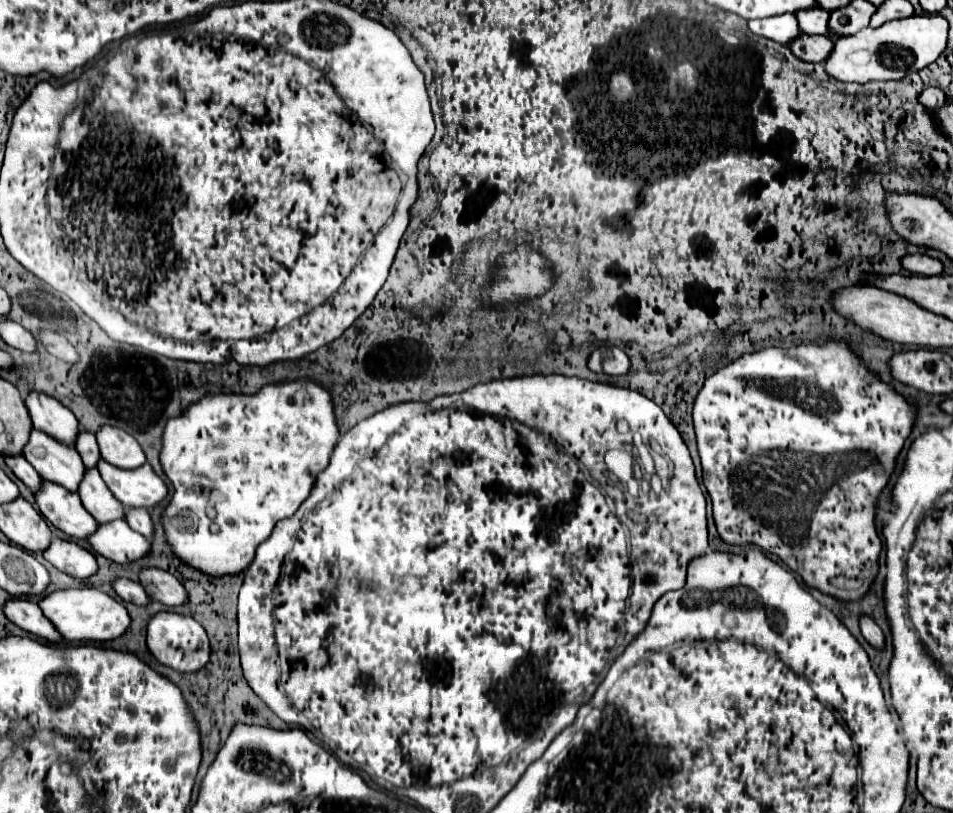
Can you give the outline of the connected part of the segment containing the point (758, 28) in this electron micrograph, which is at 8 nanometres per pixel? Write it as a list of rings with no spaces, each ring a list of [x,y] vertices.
[[[779,14],[779,16],[771,16],[763,20],[749,20],[747,26],[753,34],[775,40],[779,44],[789,44],[793,38],[801,34],[795,14]]]

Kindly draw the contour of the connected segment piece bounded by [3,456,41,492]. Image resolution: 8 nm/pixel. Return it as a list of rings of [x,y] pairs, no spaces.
[[[3,456],[5,458],[5,464],[13,470],[13,474],[27,486],[31,488],[33,492],[39,490],[41,486],[41,476],[35,472],[35,468],[23,458],[23,456]]]

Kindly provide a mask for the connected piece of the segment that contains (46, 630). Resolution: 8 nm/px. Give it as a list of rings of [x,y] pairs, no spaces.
[[[23,598],[21,600],[9,600],[3,606],[3,614],[13,624],[17,624],[19,628],[23,628],[23,630],[27,630],[39,638],[45,638],[51,642],[61,642],[61,634],[43,616],[41,608],[31,600],[23,600]]]

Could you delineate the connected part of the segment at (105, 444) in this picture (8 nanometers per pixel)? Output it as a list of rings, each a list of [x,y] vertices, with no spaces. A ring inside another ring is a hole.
[[[103,426],[95,436],[103,460],[119,468],[137,468],[145,462],[145,454],[139,448],[137,440],[127,432],[123,432],[121,428]]]

